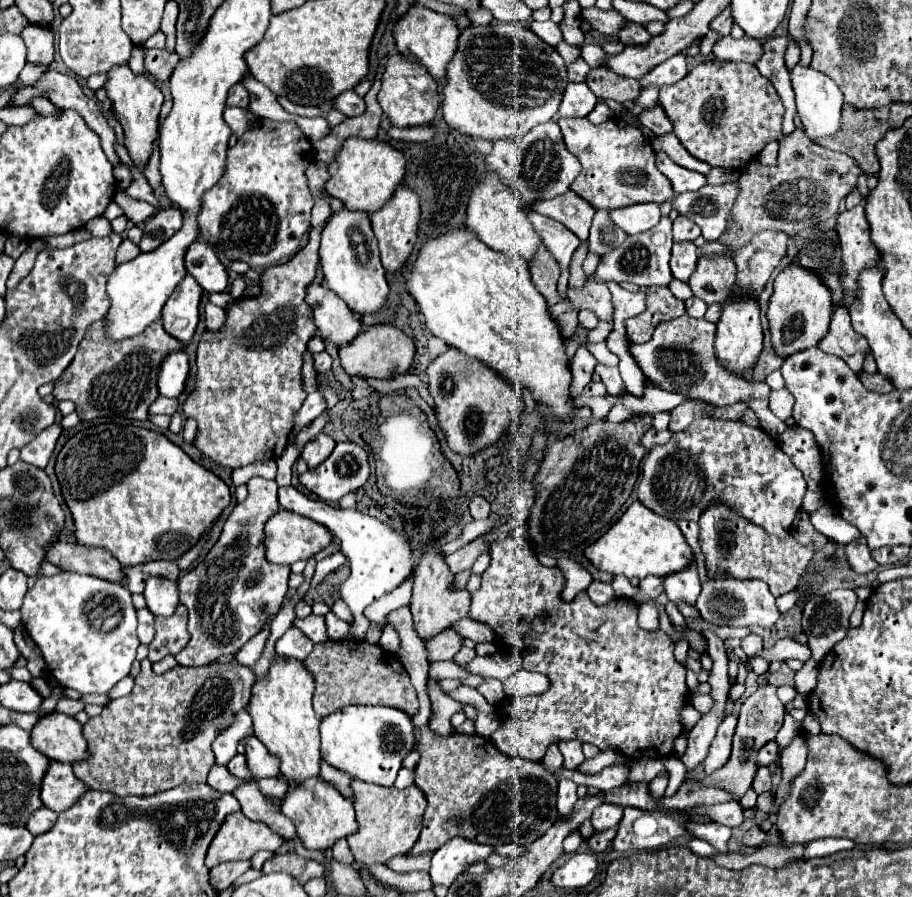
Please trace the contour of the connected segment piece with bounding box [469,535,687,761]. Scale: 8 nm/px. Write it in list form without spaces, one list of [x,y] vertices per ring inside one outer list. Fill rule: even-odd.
[[[507,535],[491,543],[491,563],[483,573],[481,587],[471,593],[469,619],[491,627],[499,643],[509,643],[511,633],[521,637],[523,667],[549,677],[551,687],[543,695],[515,697],[509,703],[509,713],[501,727],[491,735],[497,749],[507,755],[541,761],[553,741],[579,739],[593,743],[601,751],[615,747],[625,757],[637,759],[643,755],[667,757],[673,753],[673,739],[683,731],[679,709],[687,703],[685,669],[675,661],[675,641],[661,629],[647,631],[637,623],[639,603],[629,599],[613,599],[597,607],[585,593],[573,603],[561,599],[565,577],[559,567],[545,567],[537,561],[531,543],[521,535]]]

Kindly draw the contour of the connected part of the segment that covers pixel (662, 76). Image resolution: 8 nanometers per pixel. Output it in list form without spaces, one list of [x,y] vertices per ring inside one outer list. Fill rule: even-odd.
[[[679,53],[667,61],[663,61],[661,65],[657,65],[655,69],[651,69],[651,73],[647,73],[643,79],[639,79],[641,87],[645,89],[647,85],[671,85],[677,83],[679,79],[683,79],[687,75],[687,61],[685,55]]]

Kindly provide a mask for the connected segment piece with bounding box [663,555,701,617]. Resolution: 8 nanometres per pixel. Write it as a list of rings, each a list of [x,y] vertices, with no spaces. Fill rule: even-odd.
[[[695,555],[691,559],[691,565],[687,565],[687,569],[663,577],[663,585],[665,585],[667,597],[677,603],[683,617],[699,617],[695,609],[695,601],[701,593],[701,581],[697,573]]]

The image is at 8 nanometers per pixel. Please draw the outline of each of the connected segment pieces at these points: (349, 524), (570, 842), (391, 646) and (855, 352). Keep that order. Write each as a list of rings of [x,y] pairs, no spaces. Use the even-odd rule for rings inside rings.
[[[279,487],[279,505],[287,511],[305,515],[321,525],[325,525],[335,537],[339,537],[343,545],[343,555],[349,559],[351,575],[347,581],[339,585],[341,599],[349,605],[353,613],[354,622],[350,625],[350,633],[346,637],[349,641],[362,641],[365,639],[366,631],[370,622],[365,618],[363,612],[367,605],[373,603],[373,599],[379,599],[393,589],[397,589],[403,581],[411,577],[413,571],[413,553],[407,543],[407,539],[397,533],[393,527],[385,525],[383,521],[369,517],[365,513],[359,513],[357,509],[335,509],[323,501],[313,501],[299,493],[295,487]]]
[[[573,829],[567,837],[565,837],[565,853],[571,853],[571,851],[575,851],[579,845],[581,845],[581,841],[583,841],[583,837],[581,837],[581,833],[579,833],[579,829]]]
[[[385,625],[383,635],[381,635],[381,639],[379,639],[379,645],[381,645],[383,649],[387,649],[389,653],[393,653],[393,651],[399,649],[399,637],[397,637],[397,631],[395,631],[393,625]]]
[[[837,307],[833,311],[829,333],[823,337],[823,341],[819,341],[819,347],[825,353],[841,357],[855,373],[861,371],[863,361],[869,353],[867,339],[855,333],[851,327],[851,315],[847,307]]]

